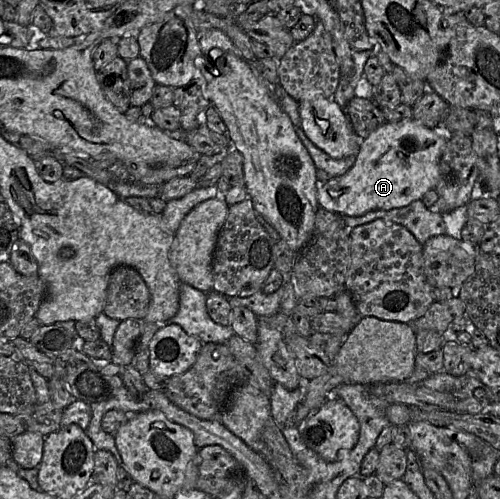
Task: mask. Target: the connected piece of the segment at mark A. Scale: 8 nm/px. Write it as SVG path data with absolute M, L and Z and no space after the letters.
M414 118L386 122L361 141L354 165L344 175L330 178L318 190L318 204L341 216L407 206L436 187L446 143L434 129Z

